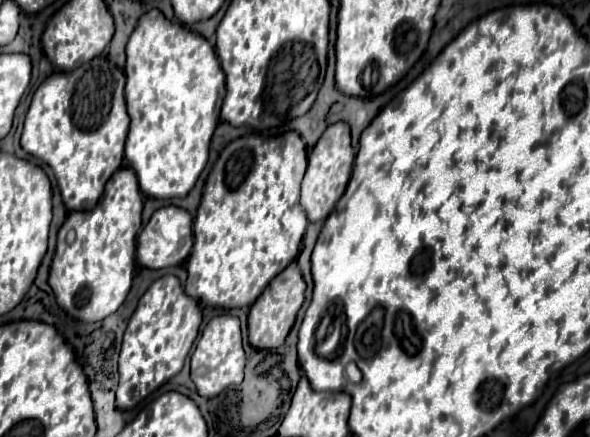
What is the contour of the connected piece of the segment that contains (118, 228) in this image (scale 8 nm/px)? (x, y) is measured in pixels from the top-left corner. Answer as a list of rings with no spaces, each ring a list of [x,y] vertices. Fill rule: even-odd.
[[[120,168],[106,182],[96,208],[70,212],[60,226],[48,284],[54,290],[58,306],[70,316],[84,322],[96,322],[114,314],[126,300],[136,268],[134,254],[136,234],[142,226],[142,204],[144,196],[134,170]],[[70,230],[74,230],[74,242],[66,240]]]

